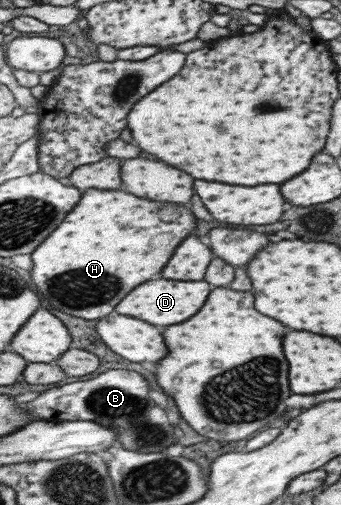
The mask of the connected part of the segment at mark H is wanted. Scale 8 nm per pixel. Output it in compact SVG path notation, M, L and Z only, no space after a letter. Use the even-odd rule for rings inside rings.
M124 188L85 189L82 200L78 202L78 210L69 214L70 218L66 218L66 224L58 226L58 230L31 254L31 278L38 291L44 294L44 298L54 308L86 320L100 320L112 314L122 298L126 298L140 284L160 274L174 256L176 248L198 226L194 212L184 204L140 198Z

